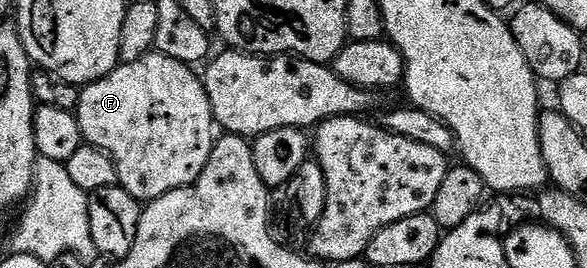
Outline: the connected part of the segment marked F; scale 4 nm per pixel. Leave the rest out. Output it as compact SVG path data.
M151 52L135 62L115 66L108 76L81 87L78 95L78 123L85 145L106 151L113 158L118 173L118 185L139 202L155 202L176 188L191 186L204 172L208 156L216 141L216 123L212 104L206 95L201 77L180 60Z

